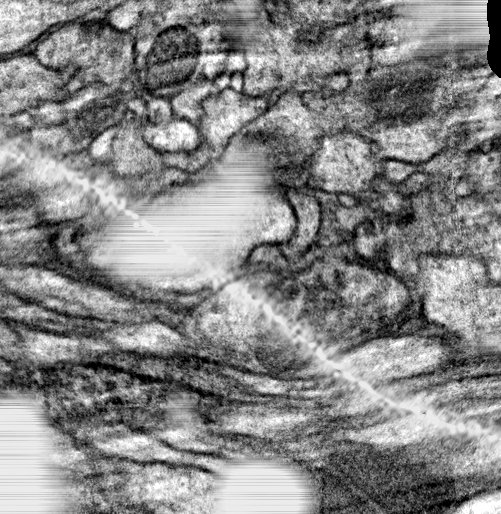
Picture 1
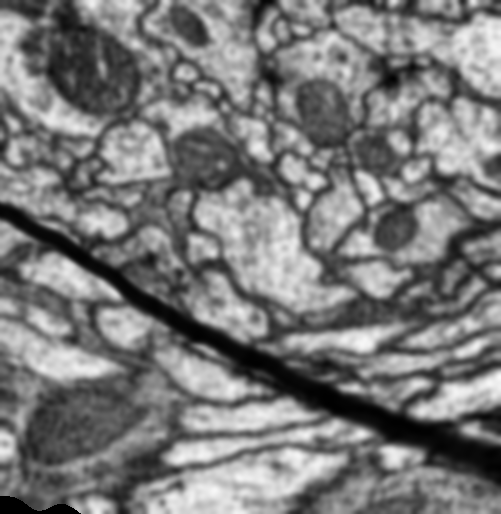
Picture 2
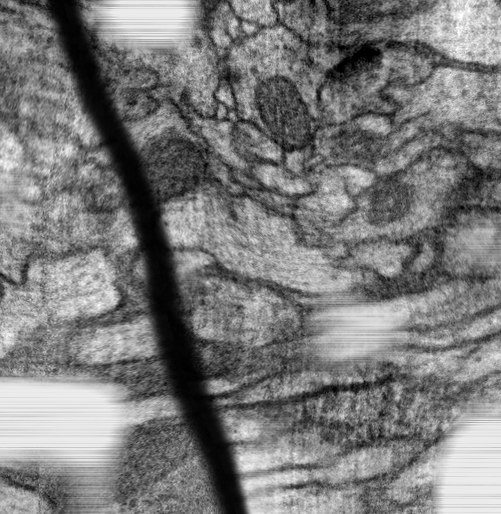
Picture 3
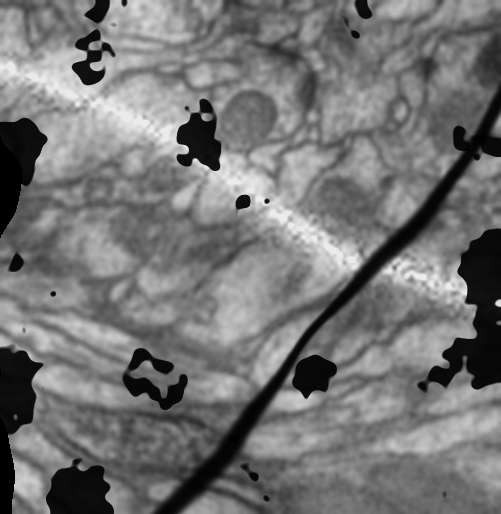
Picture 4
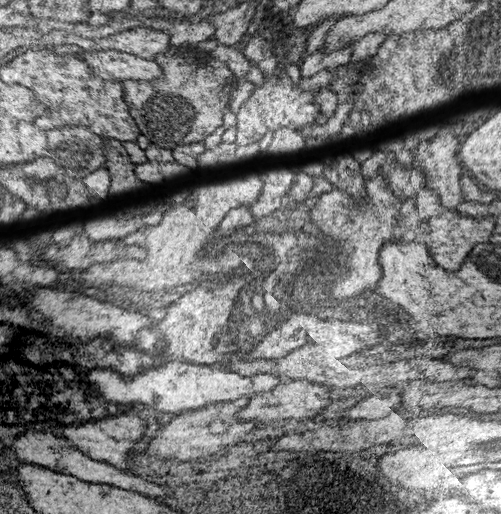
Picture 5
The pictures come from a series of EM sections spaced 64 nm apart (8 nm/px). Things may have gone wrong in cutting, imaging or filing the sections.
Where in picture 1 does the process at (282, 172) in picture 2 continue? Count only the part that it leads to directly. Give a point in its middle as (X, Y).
(174, 135)

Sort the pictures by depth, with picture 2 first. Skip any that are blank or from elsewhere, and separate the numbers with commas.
2, 3, 1, 4, 5

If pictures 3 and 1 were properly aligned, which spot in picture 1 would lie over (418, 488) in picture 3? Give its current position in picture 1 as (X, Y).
(85, 475)

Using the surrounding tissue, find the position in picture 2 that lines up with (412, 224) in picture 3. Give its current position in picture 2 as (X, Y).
(421, 256)

